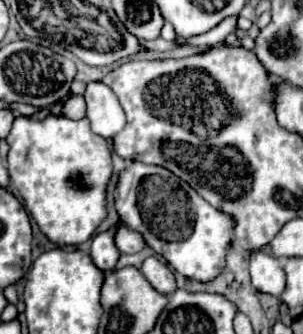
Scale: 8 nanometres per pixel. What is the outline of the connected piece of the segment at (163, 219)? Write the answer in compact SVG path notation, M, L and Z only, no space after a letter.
M132 162L124 168L114 188L114 210L120 214L120 224L142 234L144 242L182 276L210 282L224 272L226 252L236 228L234 218L210 206L194 188L166 168L144 162Z

